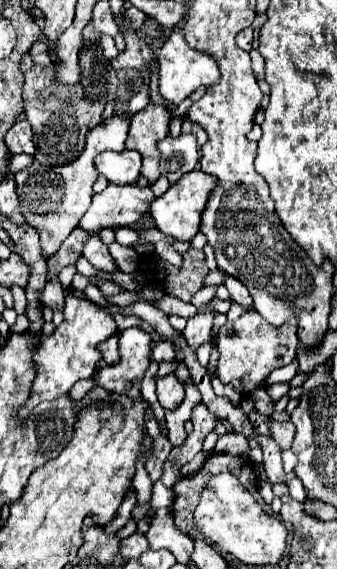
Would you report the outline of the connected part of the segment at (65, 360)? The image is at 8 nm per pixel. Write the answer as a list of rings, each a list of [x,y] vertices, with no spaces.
[[[67,294],[63,312],[65,312],[65,320],[61,322],[61,326],[57,326],[49,338],[41,338],[41,342],[35,350],[33,364],[35,364],[37,374],[31,384],[29,400],[19,410],[21,422],[25,422],[29,418],[31,410],[39,402],[57,400],[57,398],[69,394],[71,386],[77,380],[91,378],[97,368],[97,362],[101,360],[101,352],[97,350],[97,344],[105,342],[109,336],[117,334],[117,324],[113,320],[113,316],[105,308],[99,308],[97,304],[93,304],[89,300],[77,300],[73,294]]]

